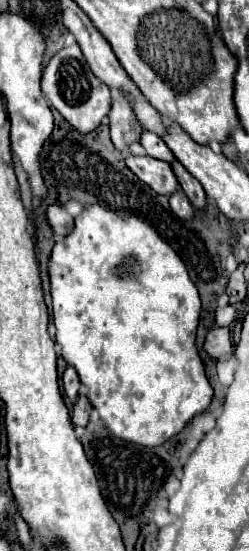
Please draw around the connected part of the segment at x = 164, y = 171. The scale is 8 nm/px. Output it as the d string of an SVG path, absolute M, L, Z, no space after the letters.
M126 157L128 169L152 187L160 195L172 195L178 191L178 179L172 173L170 163L156 161L154 157Z

